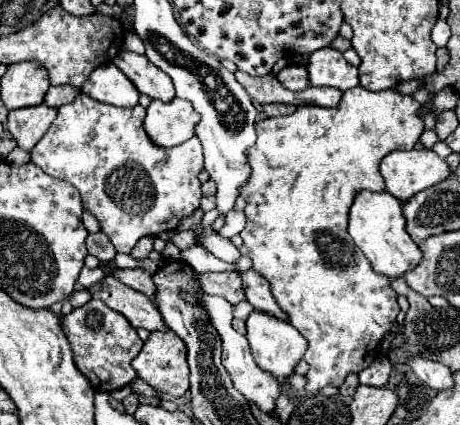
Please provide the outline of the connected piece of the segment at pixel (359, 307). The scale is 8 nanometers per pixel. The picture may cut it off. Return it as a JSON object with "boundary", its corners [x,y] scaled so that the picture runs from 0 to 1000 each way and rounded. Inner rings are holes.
{"boundary":[[[774,202],[757,216],[748,216],[739,245],[730,254],[696,254],[696,249],[648,249],[639,268],[630,273],[604,273],[604,278],[574,278],[565,287],[557,287],[557,315],[561,315],[561,329],[557,339],[539,353],[539,386],[548,391],[548,409],[543,419],[535,424],[530,438],[522,438],[522,461],[535,471],[535,536],[522,546],[526,565],[530,565],[530,579],[522,584],[522,593],[530,602],[543,602],[548,616],[552,616],[552,635],[574,649],[583,664],[587,664],[587,678],[591,678],[591,696],[600,701],[604,720],[626,739],[630,748],[630,762],[670,800],[670,824],[665,824],[665,838],[661,847],[674,856],[674,871],[665,880],[670,889],[670,904],[665,904],[665,922],[670,927],[687,927],[696,913],[722,904],[722,908],[743,908],[748,889],[761,880],[761,875],[787,875],[796,861],[804,861],[804,852],[822,838],[822,824],[826,824],[826,805],[830,805],[830,791],[848,776],[848,762],[861,753],[865,734],[870,734],[870,720],[861,711],[865,692],[848,678],[848,654],[813,640],[804,612],[787,598],[787,588],[778,588],[778,579],[770,579],[770,565],[757,560],[757,494],[765,485],[765,466],[778,447],[796,442],[796,447],[813,447],[813,452],[826,452],[835,447],[835,424],[822,405],[822,386],[826,376],[857,358],[857,353],[896,353],[900,339],[913,329],[922,311],[922,282],[917,282],[917,245],[904,240],[896,226],[883,226],[883,221],[870,221],[865,212],[826,212],[826,216],[804,216],[787,202]]]}

